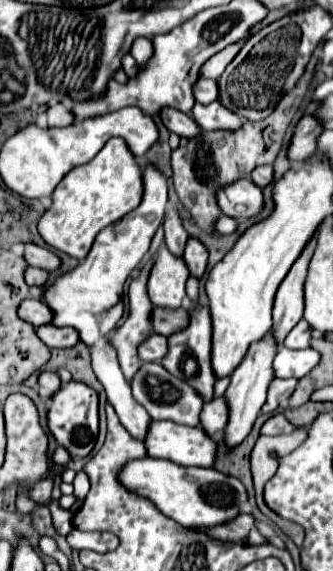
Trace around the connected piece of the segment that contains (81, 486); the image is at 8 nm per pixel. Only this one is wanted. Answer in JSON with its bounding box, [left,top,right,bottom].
[73,470,89,500]

